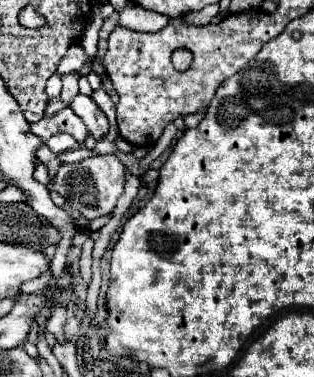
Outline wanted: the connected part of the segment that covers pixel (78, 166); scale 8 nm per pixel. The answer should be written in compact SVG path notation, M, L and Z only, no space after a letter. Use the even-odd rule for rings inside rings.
M95 154L75 164L61 164L55 178L47 184L49 190L59 192L87 220L111 214L119 196L123 194L123 186L125 186L125 168L117 160L117 156L109 156L109 154L105 156Z

